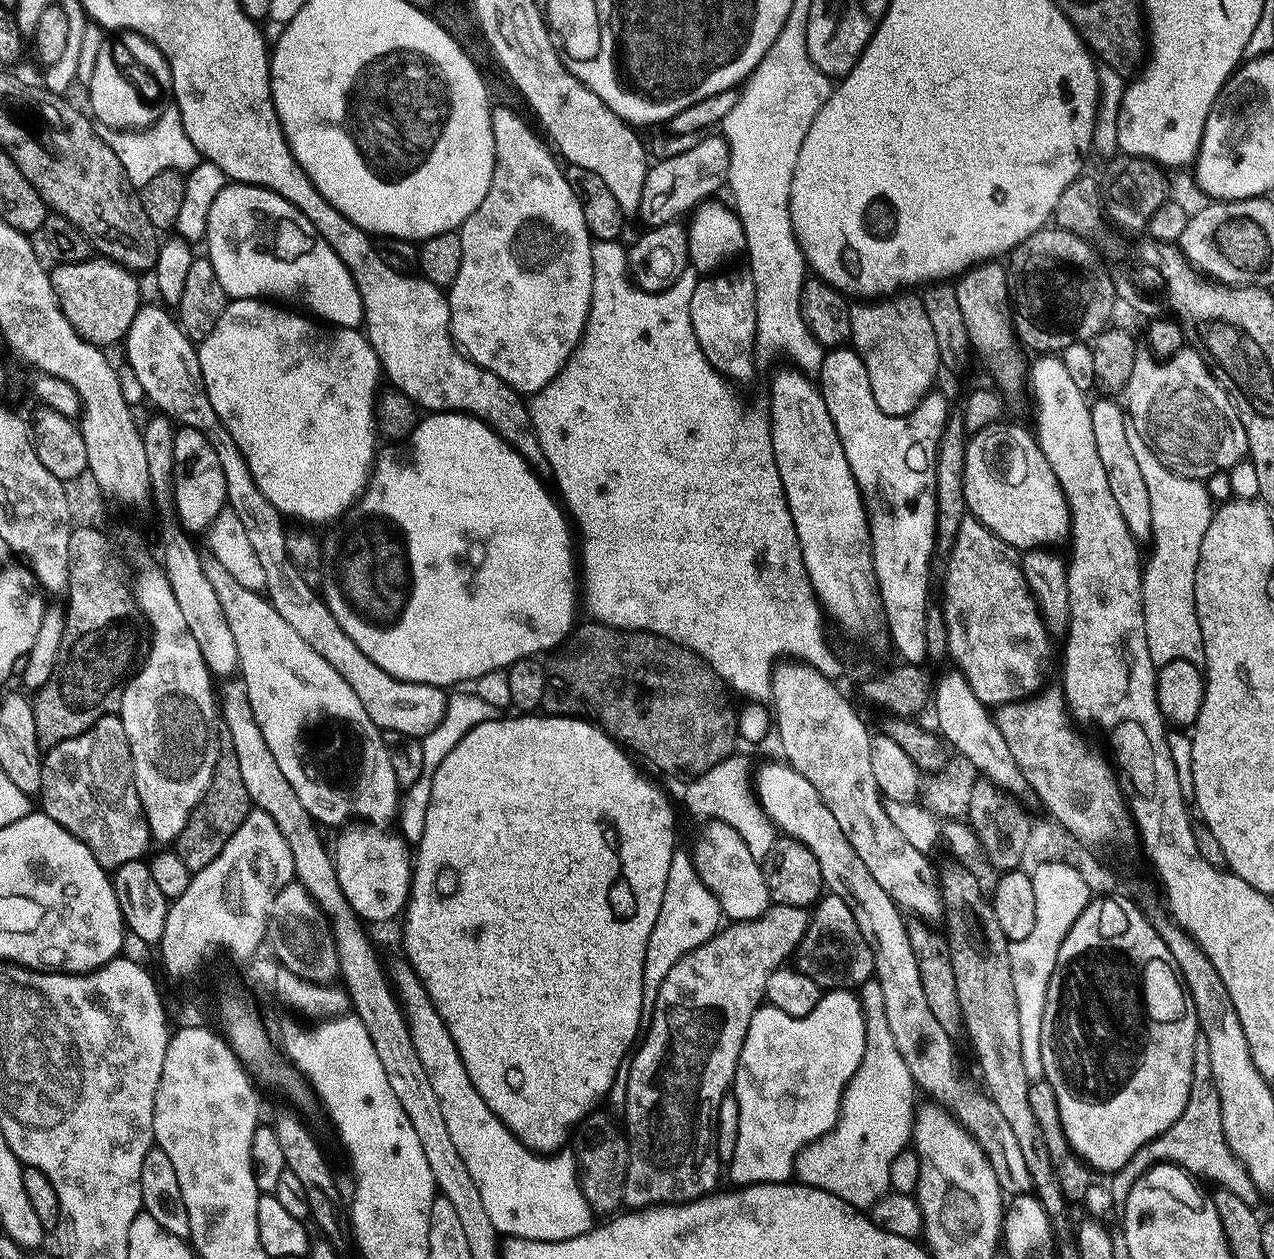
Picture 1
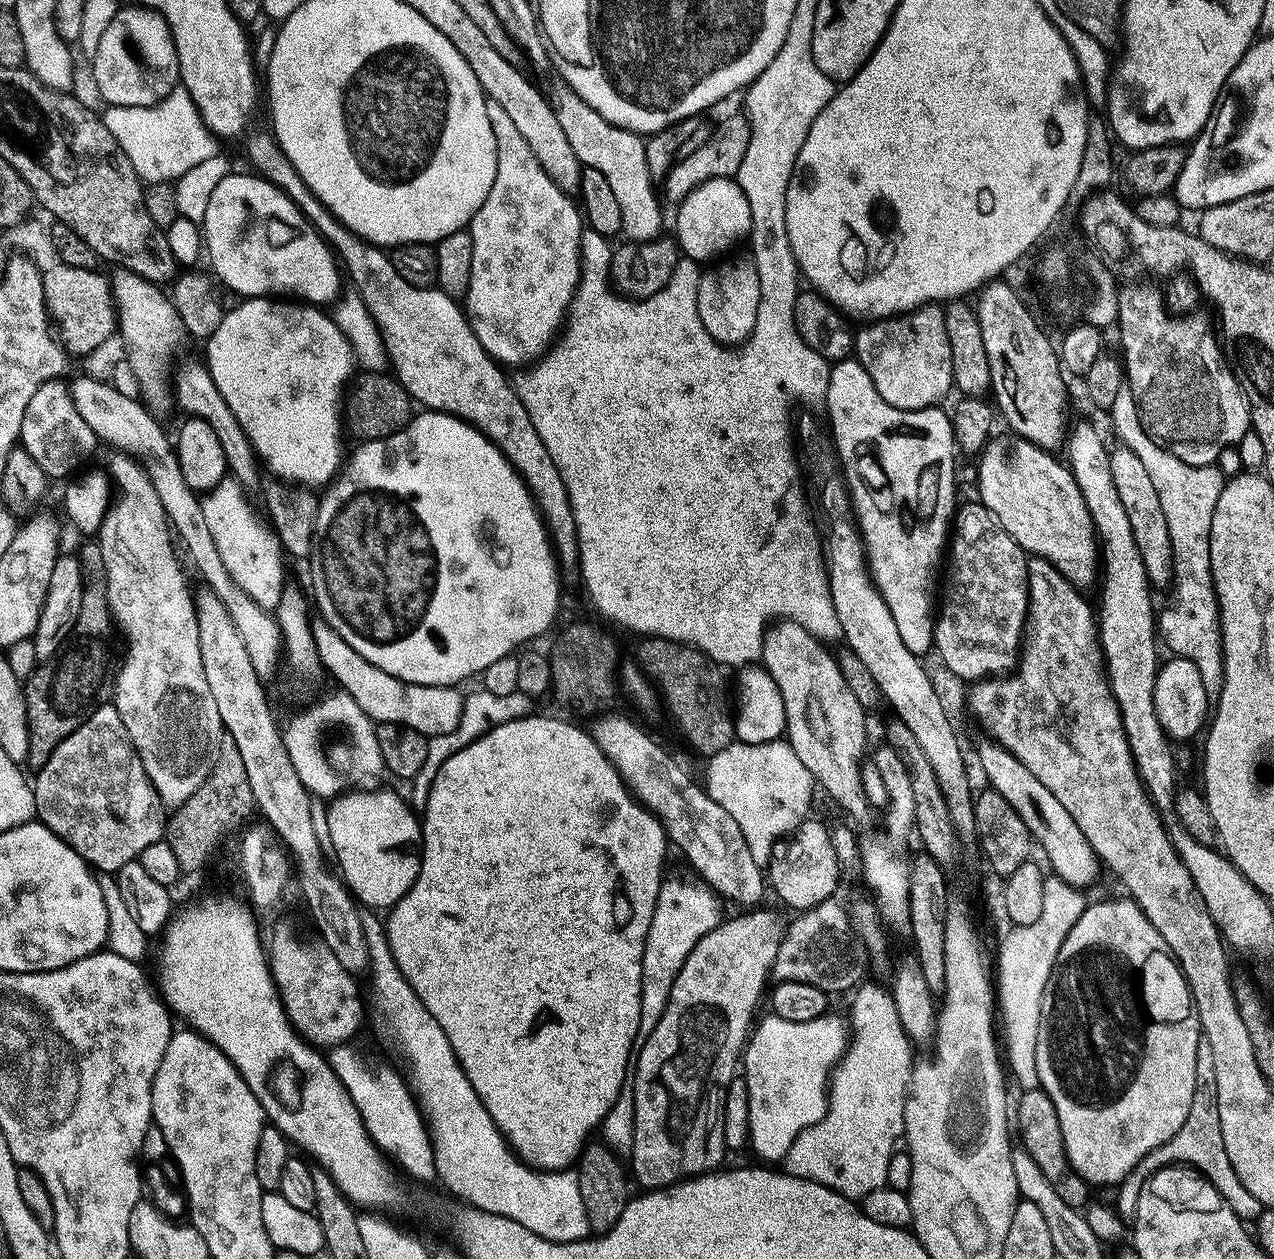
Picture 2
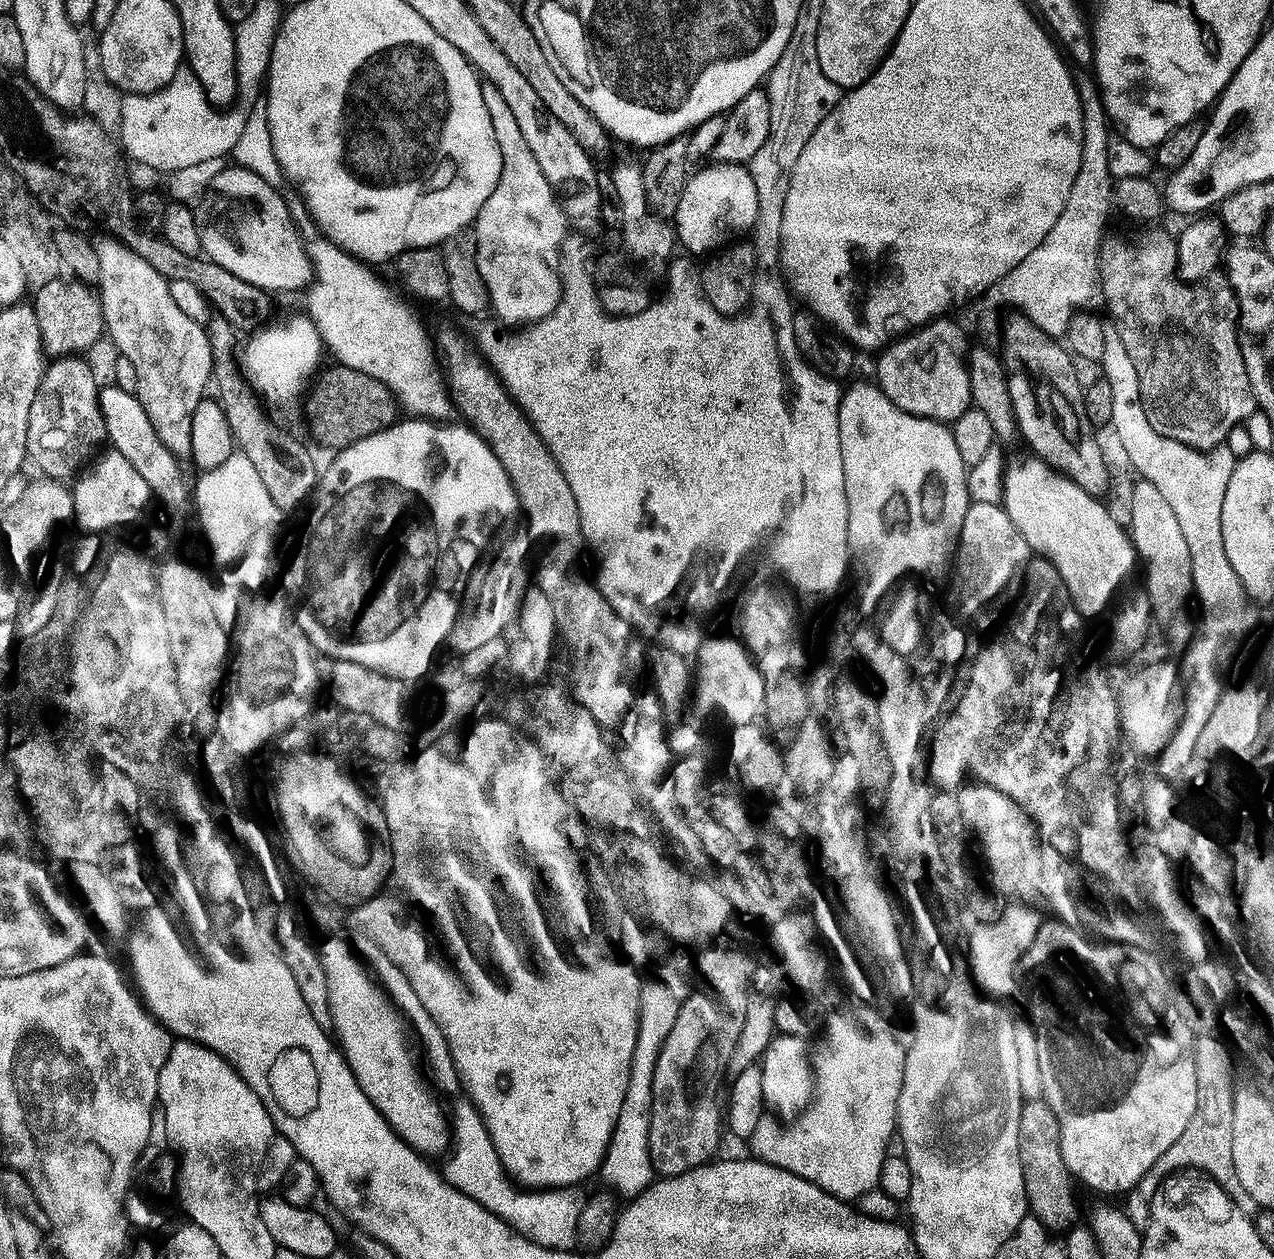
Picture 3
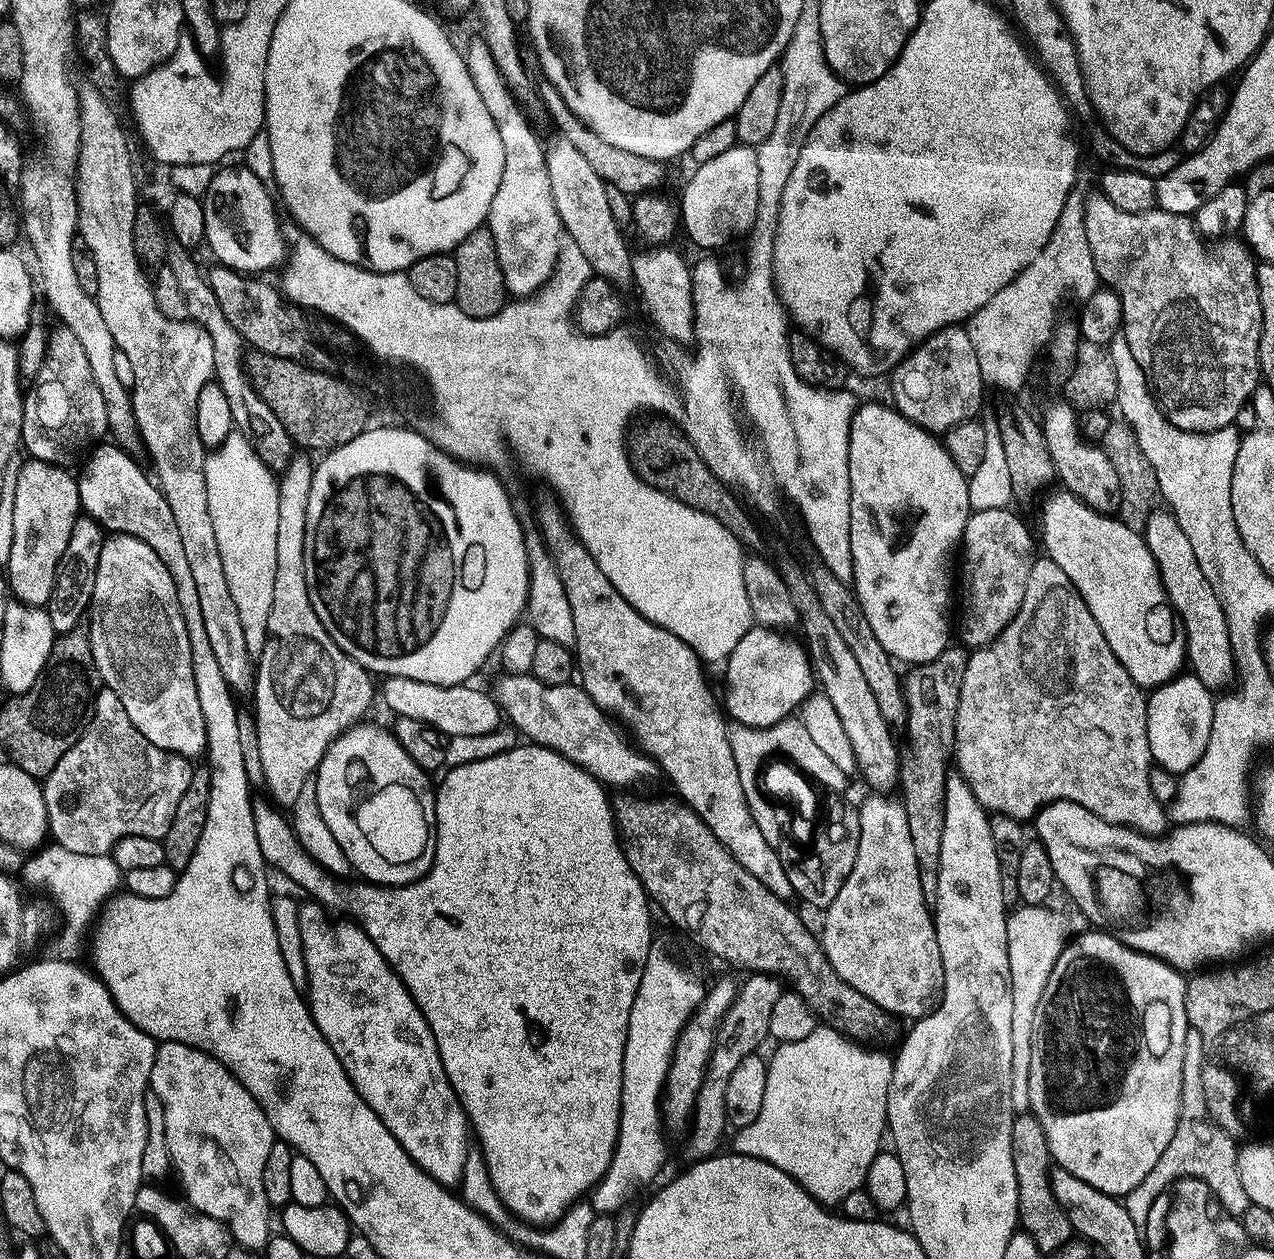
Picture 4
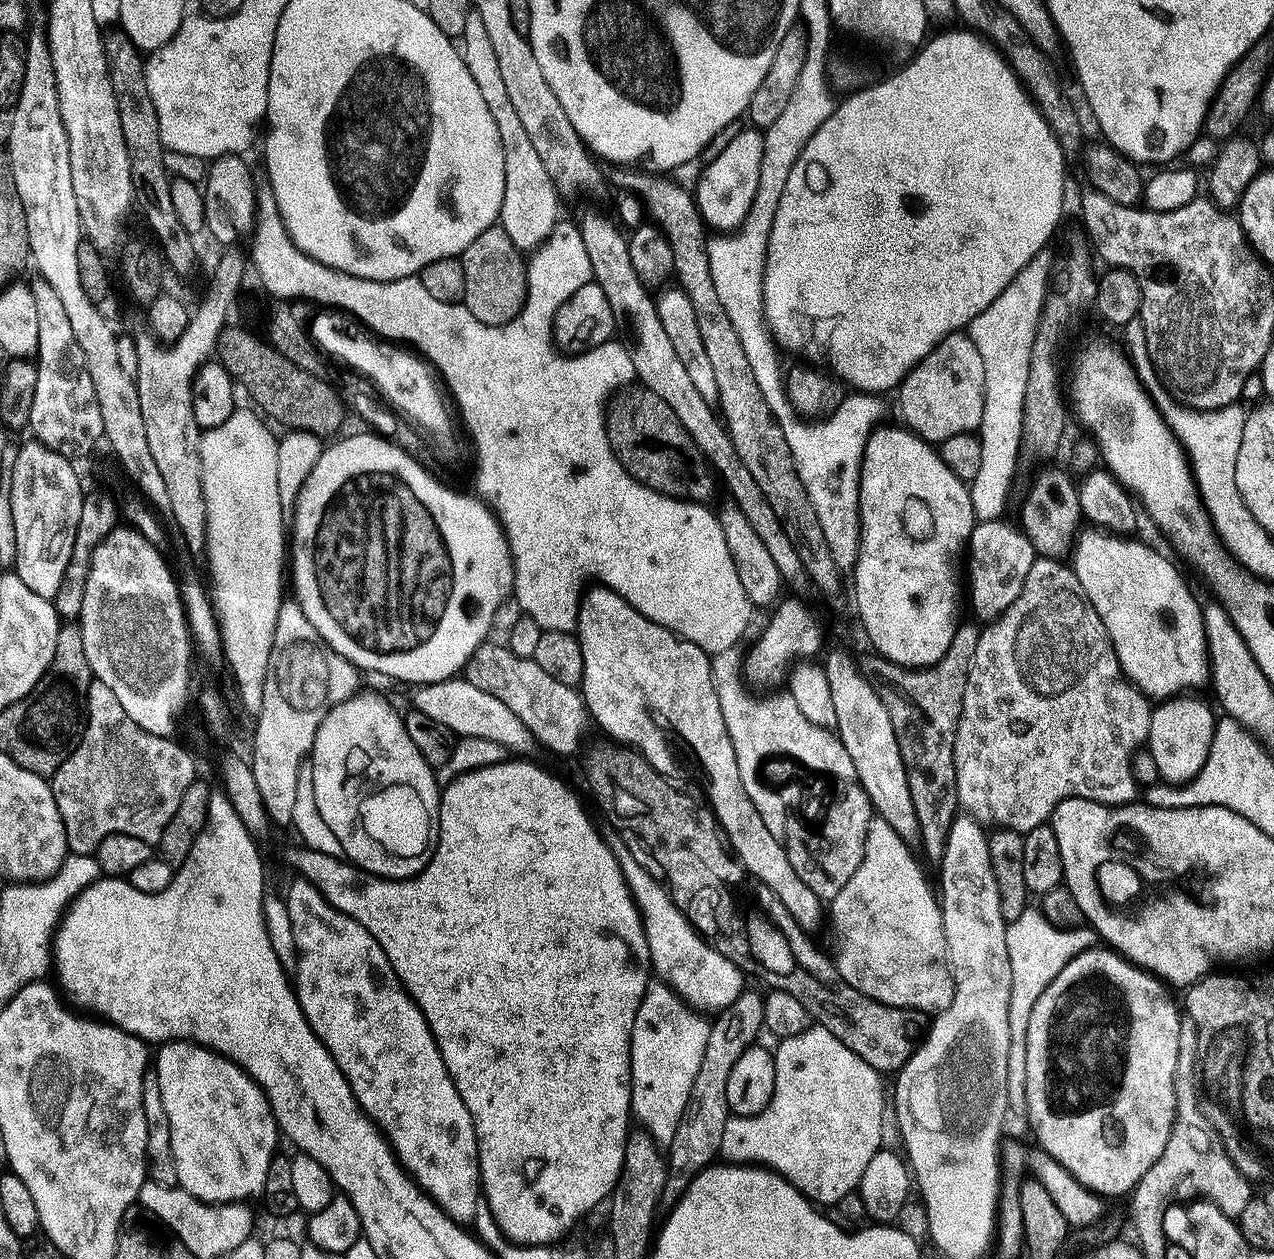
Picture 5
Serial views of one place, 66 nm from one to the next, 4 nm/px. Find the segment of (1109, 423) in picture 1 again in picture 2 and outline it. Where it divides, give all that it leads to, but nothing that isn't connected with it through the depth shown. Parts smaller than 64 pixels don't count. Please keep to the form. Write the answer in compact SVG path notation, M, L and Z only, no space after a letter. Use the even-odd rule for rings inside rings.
M1113 447L1110 452L1110 470L1114 474L1114 486L1118 486L1118 498L1122 498L1122 506L1130 517L1134 542L1138 542L1138 550L1142 554L1142 562L1148 571L1149 581L1156 586L1171 585L1173 558L1170 526L1166 526L1166 514L1162 514L1162 498L1158 498L1158 490L1154 490L1154 481L1146 471L1142 458L1138 458L1134 450L1129 448Z

